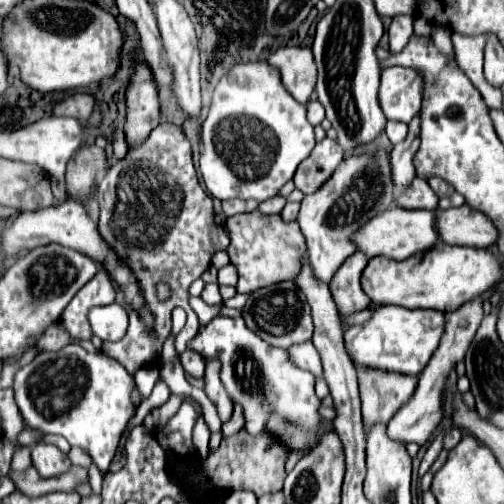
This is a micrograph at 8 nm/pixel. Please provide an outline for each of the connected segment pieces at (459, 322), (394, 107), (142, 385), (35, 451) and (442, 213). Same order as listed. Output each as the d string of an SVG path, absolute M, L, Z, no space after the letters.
M476 296L472 302L464 302L460 308L446 312L446 332L442 336L442 342L438 346L438 350L434 352L434 356L430 358L426 370L418 376L418 388L414 392L414 398L408 400L398 414L388 422L388 436L394 440L402 440L402 442L416 442L420 446L424 446L434 430L438 428L442 414L444 414L444 394L446 394L446 380L450 376L450 372L456 368L456 364L460 360L464 360L464 354L470 346L470 342L474 340L474 334L480 326L484 318L482 312L482 298Z
M390 66L380 76L380 106L388 120L410 122L422 106L424 78L414 68Z
M144 366L144 368L140 368L134 374L134 378L138 382L138 388L140 388L142 398L148 398L150 392L152 392L152 388L156 386L156 382L160 378L160 370L158 370L158 366Z
M34 444L32 446L32 464L42 478L54 478L70 470L72 462L56 446Z
M468 204L448 210L436 210L436 232L444 244L460 244L470 248L488 248L496 244L498 230L492 220Z

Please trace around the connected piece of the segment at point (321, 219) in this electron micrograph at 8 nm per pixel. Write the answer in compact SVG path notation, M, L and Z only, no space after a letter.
M376 150L374 154L348 156L340 162L334 174L314 192L304 196L298 214L298 224L306 238L308 260L314 268L314 276L322 282L330 282L338 266L354 254L350 236L370 218L394 206L394 184L390 174L390 156L386 150Z

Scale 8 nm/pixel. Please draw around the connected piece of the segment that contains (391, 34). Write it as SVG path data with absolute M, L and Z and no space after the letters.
M394 16L392 24L388 28L388 42L390 42L390 52L400 52L406 48L406 44L410 42L412 36L412 24L414 24L414 16Z

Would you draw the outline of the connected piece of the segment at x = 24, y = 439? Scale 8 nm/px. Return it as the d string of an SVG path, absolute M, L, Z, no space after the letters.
M24 428L18 436L18 442L24 446L30 446L38 442L42 437L42 434L36 429Z

